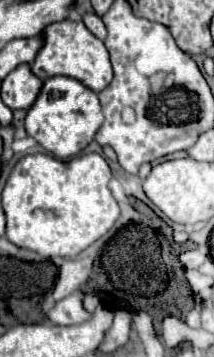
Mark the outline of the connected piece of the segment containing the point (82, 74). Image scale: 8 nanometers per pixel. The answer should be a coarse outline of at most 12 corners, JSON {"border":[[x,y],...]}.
{"border":[[82,20],[46,26],[32,64],[38,78],[62,74],[94,92],[114,72],[104,42]]}

